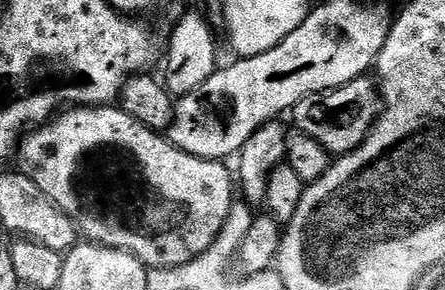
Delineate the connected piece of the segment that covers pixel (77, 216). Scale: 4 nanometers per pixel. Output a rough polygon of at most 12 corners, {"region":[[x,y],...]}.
{"region":[[119,106],[70,108],[19,170],[88,243],[204,257],[235,203]]}

